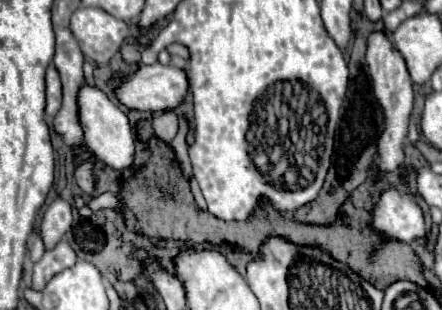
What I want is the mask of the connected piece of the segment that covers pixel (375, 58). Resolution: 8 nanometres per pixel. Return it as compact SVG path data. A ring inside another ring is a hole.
M372 31L368 35L366 61L374 81L374 95L384 109L384 131L378 141L378 157L374 163L374 173L392 171L404 161L404 137L408 133L408 117L412 111L412 81L406 69L406 61L400 51L394 47L390 37L384 31Z

